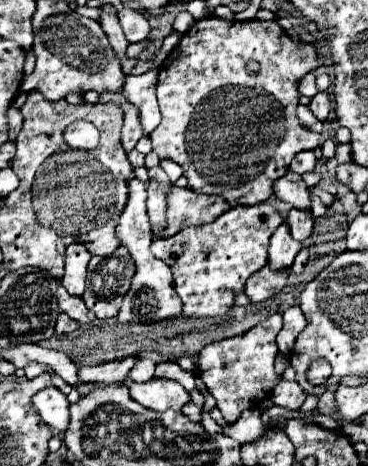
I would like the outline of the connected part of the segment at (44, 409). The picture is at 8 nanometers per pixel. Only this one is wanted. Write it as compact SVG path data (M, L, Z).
M48 385L40 393L34 393L32 405L40 413L44 423L48 423L52 429L64 431L68 427L68 405L70 403L58 387Z

